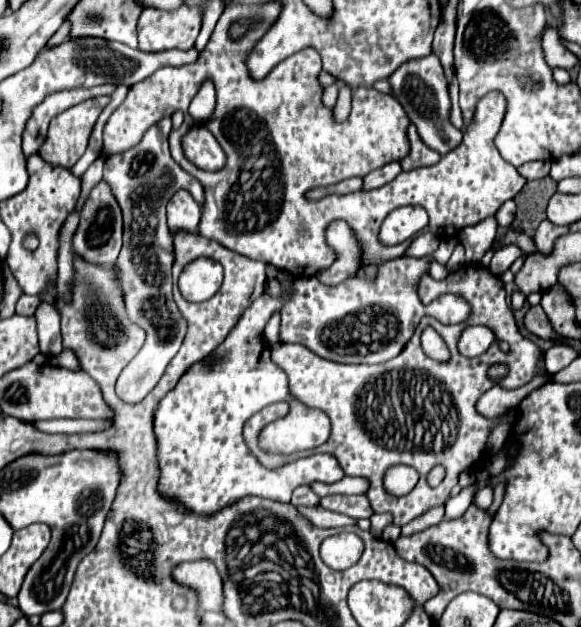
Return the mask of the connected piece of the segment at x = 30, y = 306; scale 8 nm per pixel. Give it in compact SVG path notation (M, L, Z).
M24 294L18 300L18 304L16 304L16 314L20 314L20 316L34 316L38 304L40 304L40 298L38 296L26 296Z

